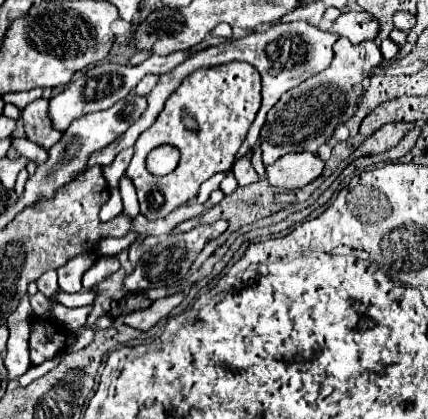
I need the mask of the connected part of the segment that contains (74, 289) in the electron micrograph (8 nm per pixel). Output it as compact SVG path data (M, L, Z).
M79 253L71 261L67 261L63 267L57 269L59 287L67 293L79 293L81 291L81 277L95 261L93 253Z

